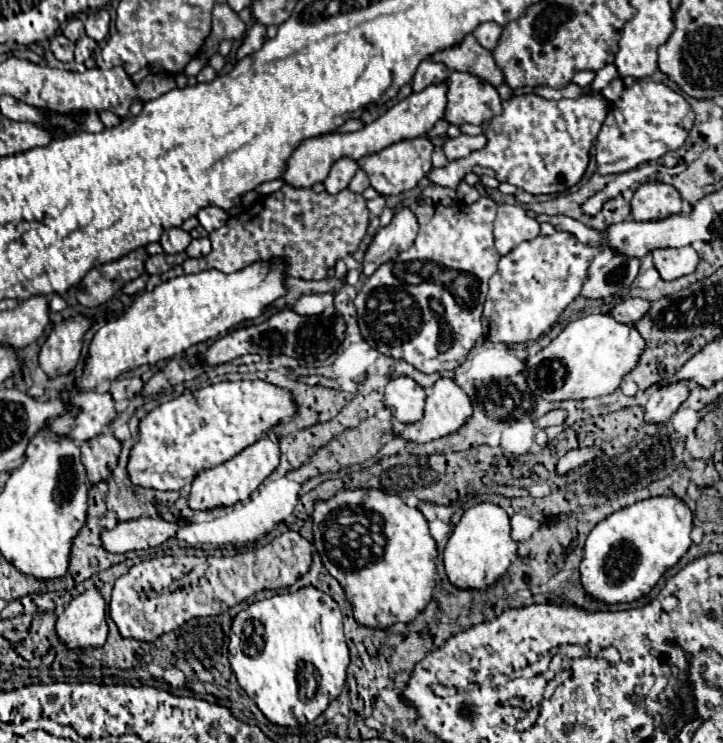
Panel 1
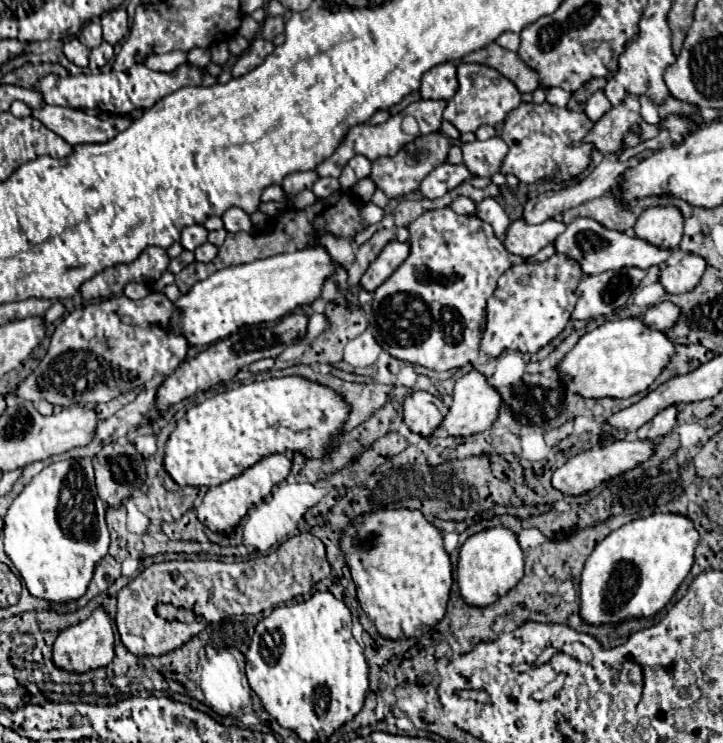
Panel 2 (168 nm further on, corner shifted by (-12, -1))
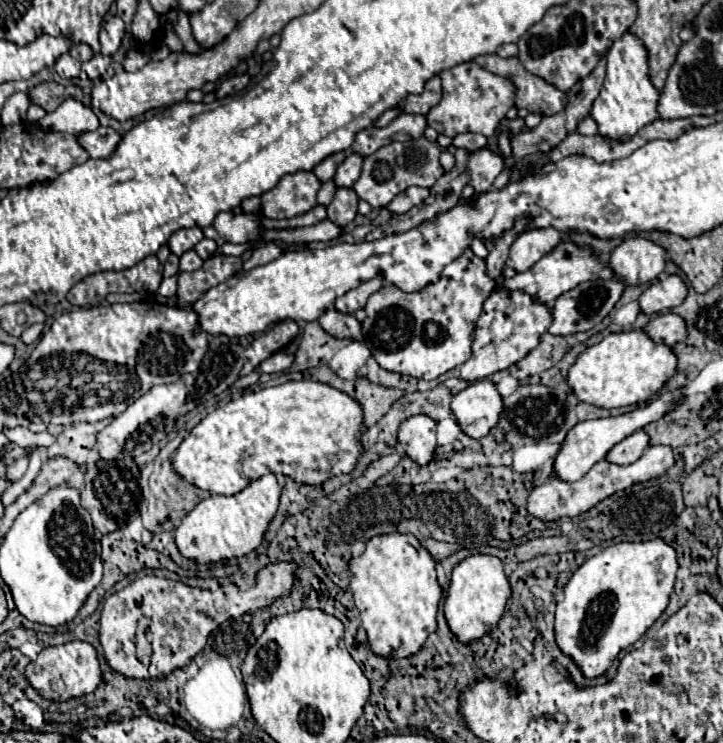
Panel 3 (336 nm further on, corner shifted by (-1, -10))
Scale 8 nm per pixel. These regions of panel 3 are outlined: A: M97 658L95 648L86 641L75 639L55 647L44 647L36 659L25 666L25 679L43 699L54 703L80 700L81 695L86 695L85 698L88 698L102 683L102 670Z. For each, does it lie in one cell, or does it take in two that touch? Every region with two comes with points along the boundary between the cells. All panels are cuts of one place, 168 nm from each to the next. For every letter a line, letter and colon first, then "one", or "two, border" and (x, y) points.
A: one

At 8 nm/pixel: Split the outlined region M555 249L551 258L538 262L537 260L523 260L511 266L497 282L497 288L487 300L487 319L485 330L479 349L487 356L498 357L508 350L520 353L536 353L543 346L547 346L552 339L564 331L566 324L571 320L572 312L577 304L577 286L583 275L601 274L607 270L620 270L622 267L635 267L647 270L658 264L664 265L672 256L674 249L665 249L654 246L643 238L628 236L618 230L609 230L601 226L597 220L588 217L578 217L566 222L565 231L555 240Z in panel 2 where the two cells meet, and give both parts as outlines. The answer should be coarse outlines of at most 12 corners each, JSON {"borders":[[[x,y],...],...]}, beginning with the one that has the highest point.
{"borders":[[[566,222],[556,252],[583,275],[664,265],[674,249],[609,230]],[[523,260],[487,300],[479,349],[536,353],[564,331],[580,263]]]}

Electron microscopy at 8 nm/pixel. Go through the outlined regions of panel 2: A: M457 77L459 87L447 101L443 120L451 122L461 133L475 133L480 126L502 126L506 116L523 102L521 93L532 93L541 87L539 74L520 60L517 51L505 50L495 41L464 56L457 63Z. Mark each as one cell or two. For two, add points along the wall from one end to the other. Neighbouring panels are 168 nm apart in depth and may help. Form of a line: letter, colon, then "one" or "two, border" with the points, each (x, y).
A: two, border (459, 62), (476, 62), (493, 67), (521, 92)

